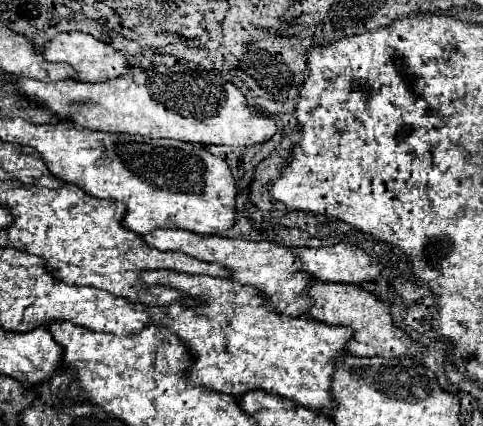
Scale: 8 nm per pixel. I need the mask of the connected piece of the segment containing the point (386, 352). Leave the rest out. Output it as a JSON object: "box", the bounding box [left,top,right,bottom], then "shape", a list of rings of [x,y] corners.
{"box":[305,281,423,357],"shape":[[[315,281],[309,287],[309,299],[311,307],[307,309],[305,317],[329,323],[329,325],[347,325],[353,327],[353,337],[347,343],[345,351],[357,357],[403,357],[403,355],[415,355],[423,353],[421,343],[411,341],[401,329],[393,327],[391,315],[389,315],[389,305],[381,303],[375,295],[365,289],[359,289],[357,285],[339,285],[339,283],[323,283]]]}

